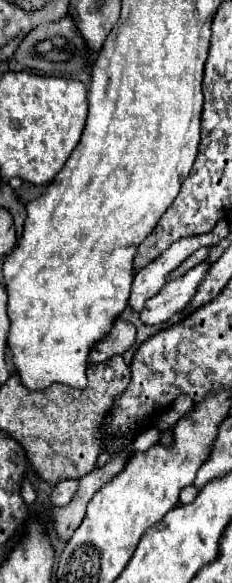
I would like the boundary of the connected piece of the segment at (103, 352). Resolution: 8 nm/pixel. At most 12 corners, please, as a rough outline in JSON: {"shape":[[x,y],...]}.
{"shape":[[119,318],[95,344],[89,362],[123,354],[135,342],[135,326]]}

